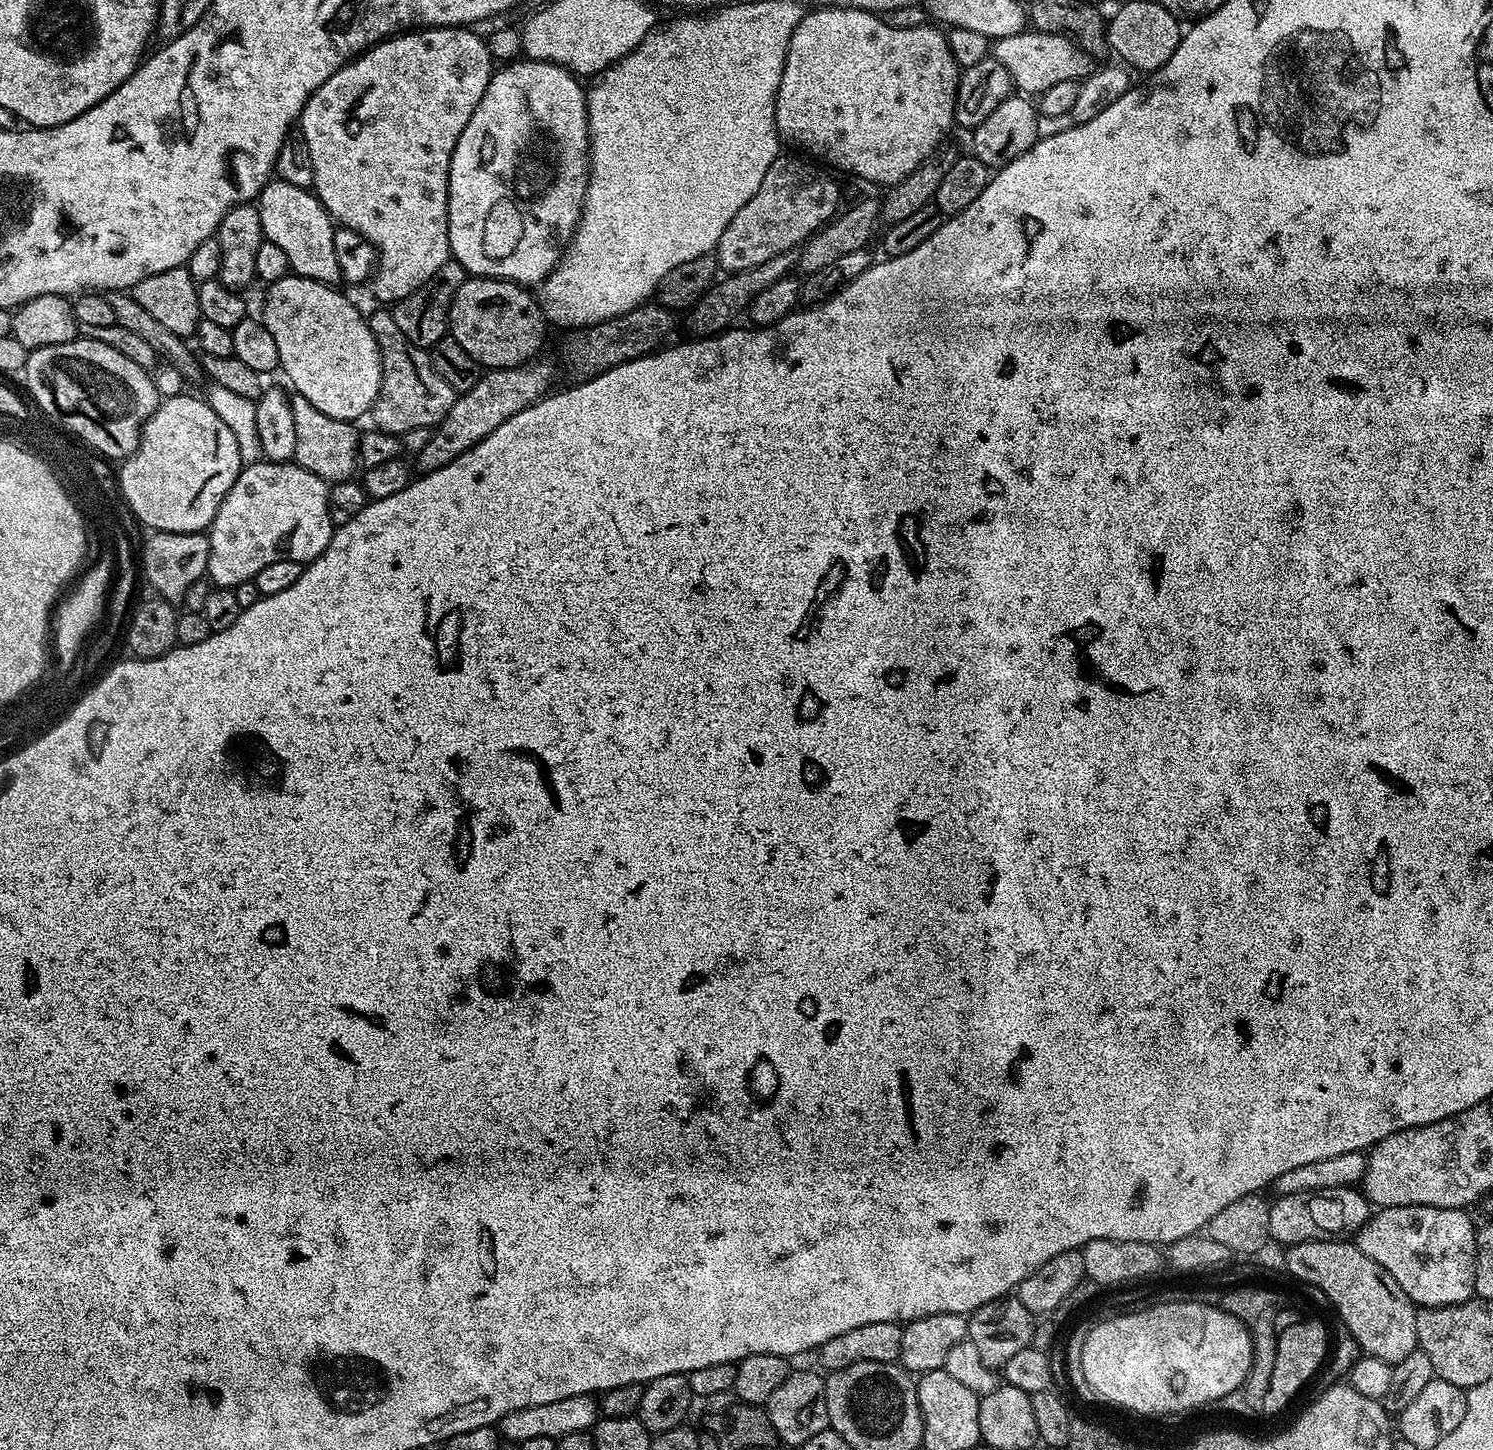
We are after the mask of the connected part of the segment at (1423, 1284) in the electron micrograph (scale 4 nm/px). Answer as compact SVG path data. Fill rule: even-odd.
M1430 1206L1379 1209L1354 1243L1366 1258L1378 1262L1420 1308L1450 1308L1473 1299L1477 1225L1467 1211Z

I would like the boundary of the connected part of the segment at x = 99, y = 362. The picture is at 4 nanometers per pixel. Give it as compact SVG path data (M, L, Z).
M87 338L31 349L22 379L36 408L46 407L49 412L61 415L81 436L103 448L101 455L105 458L131 456L140 445L144 423L162 402L149 369L130 362L130 358L118 354L114 346Z

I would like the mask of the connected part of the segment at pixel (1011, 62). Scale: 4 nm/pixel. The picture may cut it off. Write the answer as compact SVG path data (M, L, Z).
M1025 30L1018 34L999 37L991 45L991 55L1006 68L1006 74L1021 93L1039 94L1050 90L1058 82L1081 81L1094 71L1093 57L1085 54L1073 40L1058 34L1046 34L1035 30Z

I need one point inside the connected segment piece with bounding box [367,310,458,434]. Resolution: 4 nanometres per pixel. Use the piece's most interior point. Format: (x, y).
(413, 395)

